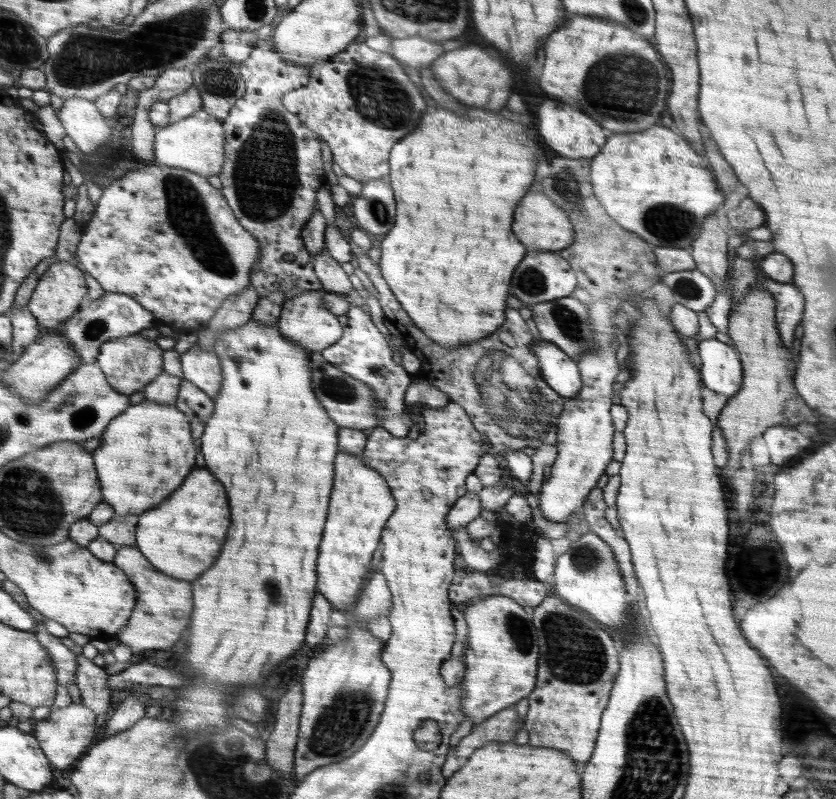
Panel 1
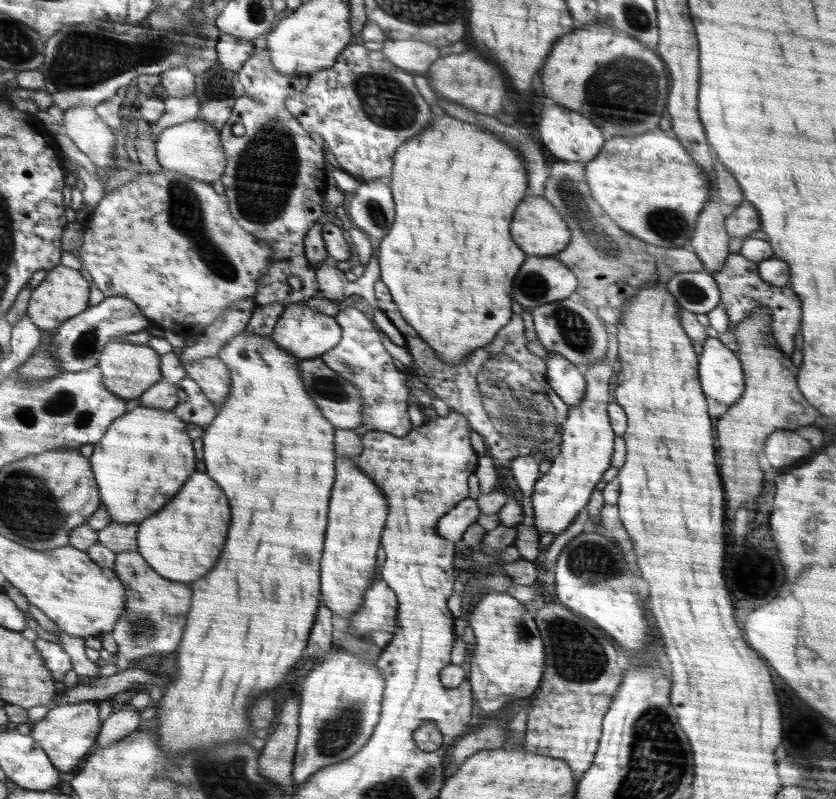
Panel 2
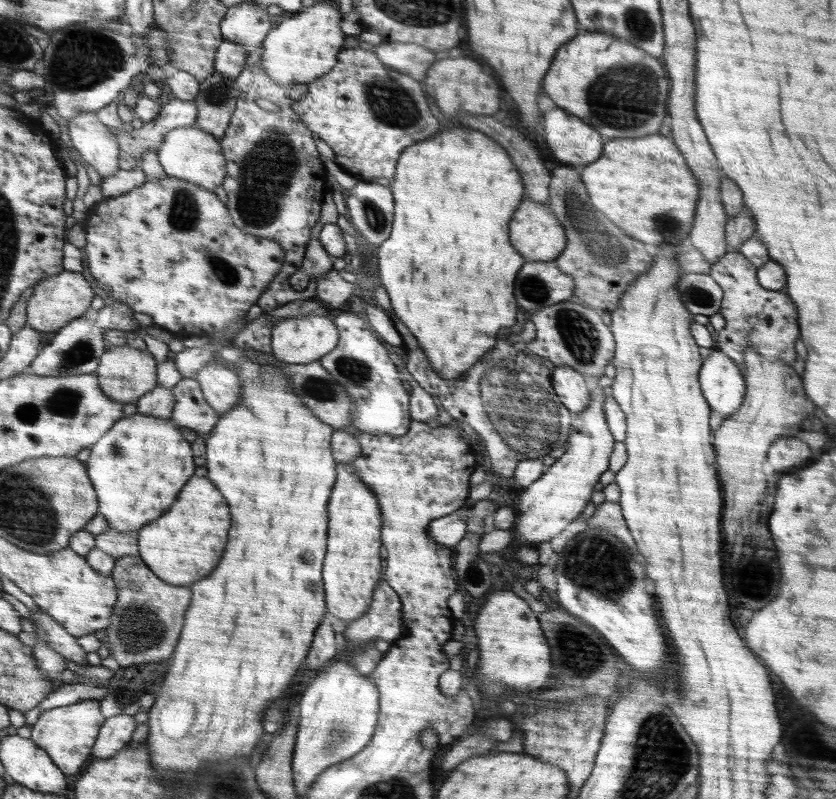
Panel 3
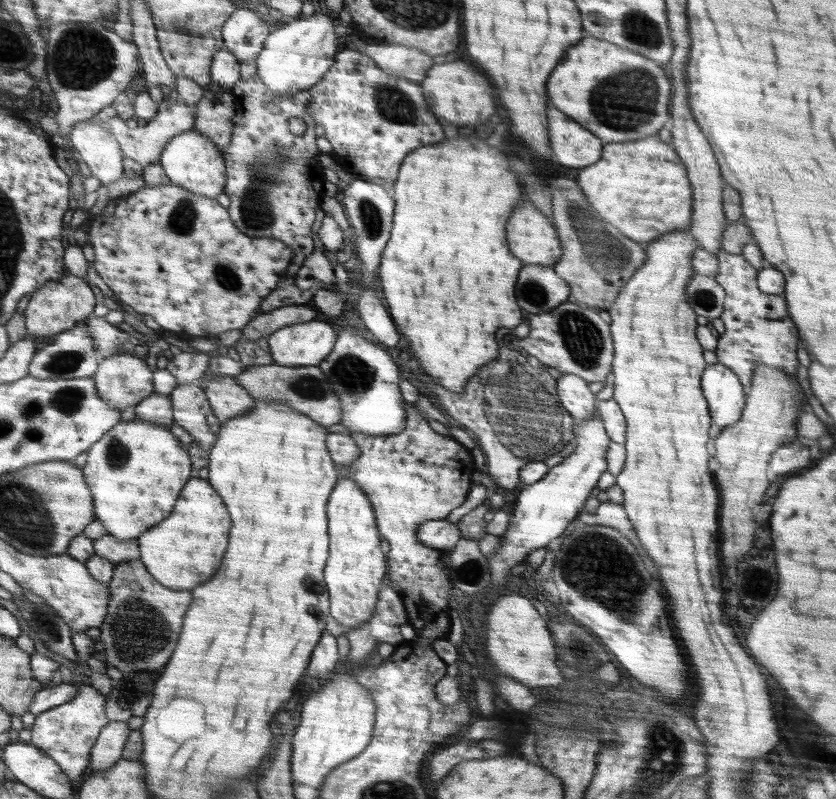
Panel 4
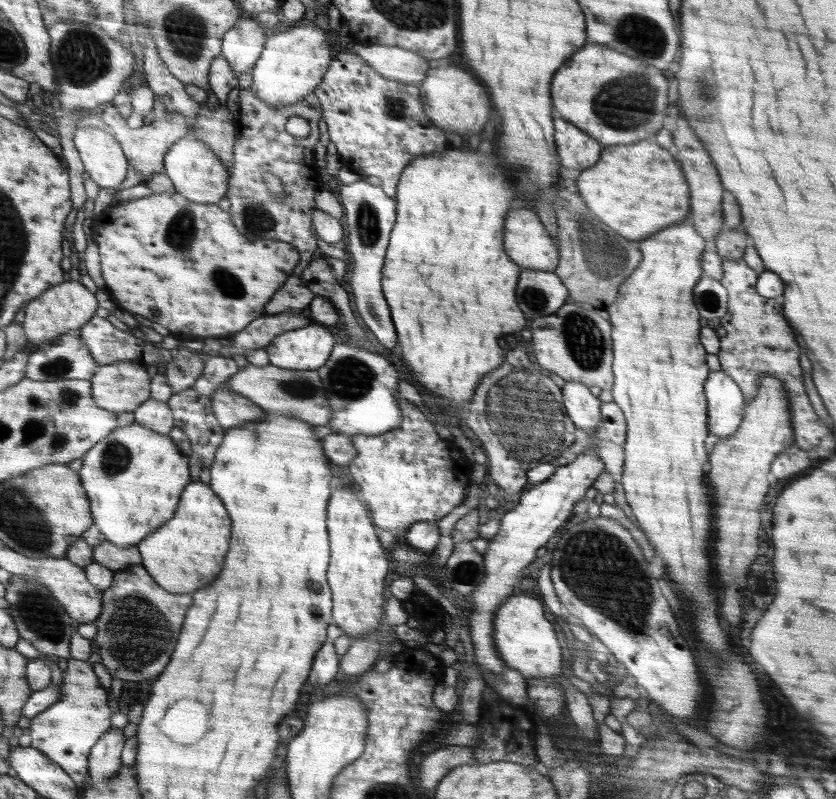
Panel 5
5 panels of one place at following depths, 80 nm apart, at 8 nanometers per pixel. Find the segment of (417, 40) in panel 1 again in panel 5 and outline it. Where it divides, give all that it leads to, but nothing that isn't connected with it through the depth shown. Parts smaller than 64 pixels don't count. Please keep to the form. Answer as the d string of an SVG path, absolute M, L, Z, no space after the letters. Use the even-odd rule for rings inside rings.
M347 44L349 52L363 58L378 74L404 84L420 86L430 70L428 60L396 46Z

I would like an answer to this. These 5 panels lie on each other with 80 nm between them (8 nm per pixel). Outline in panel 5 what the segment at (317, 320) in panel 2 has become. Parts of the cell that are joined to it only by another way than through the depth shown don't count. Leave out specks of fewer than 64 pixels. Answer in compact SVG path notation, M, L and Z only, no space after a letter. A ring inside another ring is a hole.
M311 323L279 334L265 349L270 363L290 370L317 370L331 356L338 335L326 325Z

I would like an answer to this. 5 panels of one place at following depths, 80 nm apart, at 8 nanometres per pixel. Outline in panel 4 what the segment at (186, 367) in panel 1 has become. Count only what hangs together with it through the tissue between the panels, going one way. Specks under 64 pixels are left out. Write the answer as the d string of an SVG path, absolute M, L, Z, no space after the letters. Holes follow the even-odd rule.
M221 374L215 378L207 378L204 392L213 413L221 423L255 408L254 398L246 393L246 389L240 386L234 376Z

